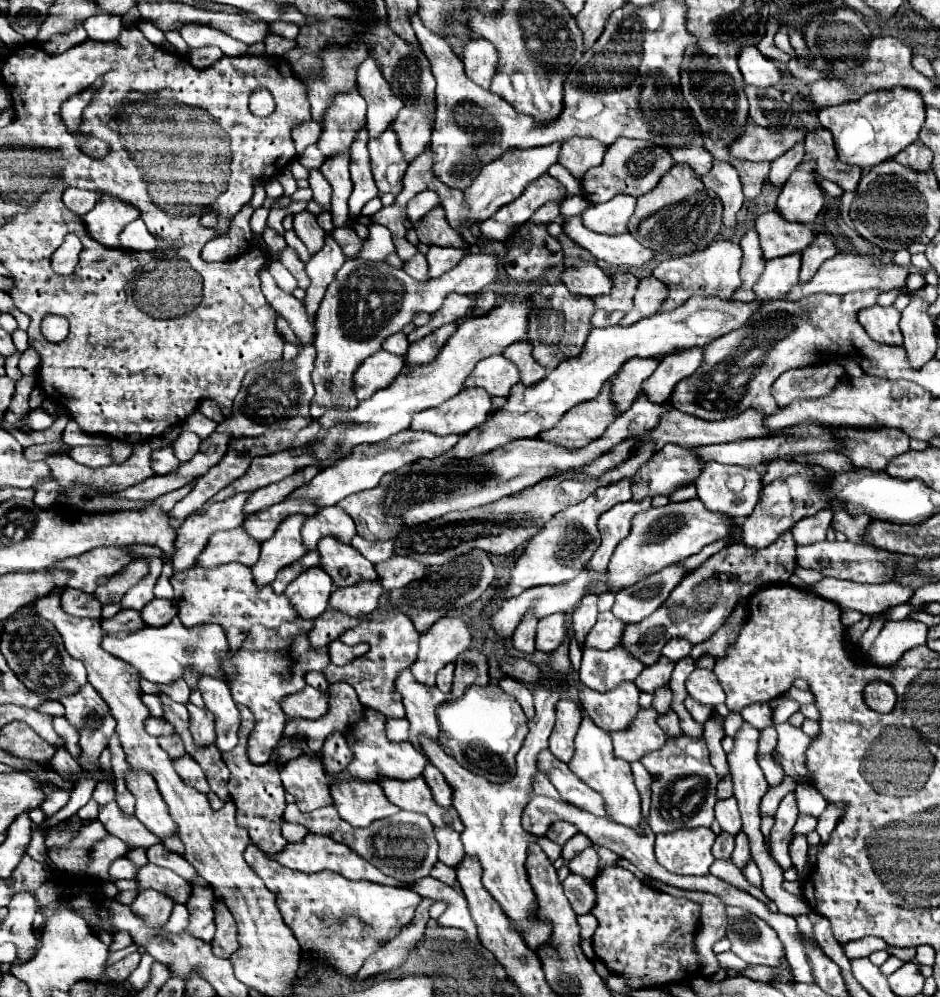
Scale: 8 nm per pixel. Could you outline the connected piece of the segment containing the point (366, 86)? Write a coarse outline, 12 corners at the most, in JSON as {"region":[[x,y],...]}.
{"region":[[372,54],[358,66],[366,130],[378,138],[404,98],[390,90]]}

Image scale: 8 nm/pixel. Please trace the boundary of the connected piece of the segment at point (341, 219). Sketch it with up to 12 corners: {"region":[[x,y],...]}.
{"region":[[348,154],[328,158],[322,174],[334,188],[334,226],[348,222],[348,196],[352,192]]}

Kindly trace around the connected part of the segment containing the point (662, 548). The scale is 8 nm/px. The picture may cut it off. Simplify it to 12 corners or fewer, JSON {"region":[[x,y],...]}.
{"region":[[698,498],[634,518],[612,554],[618,592],[690,554],[688,536],[728,536]]}

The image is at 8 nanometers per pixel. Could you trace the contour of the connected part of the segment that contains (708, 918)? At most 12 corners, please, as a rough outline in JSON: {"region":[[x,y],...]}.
{"region":[[652,882],[660,892],[702,904],[696,952],[702,974],[720,970],[712,946],[726,938],[726,904],[706,892]]}

